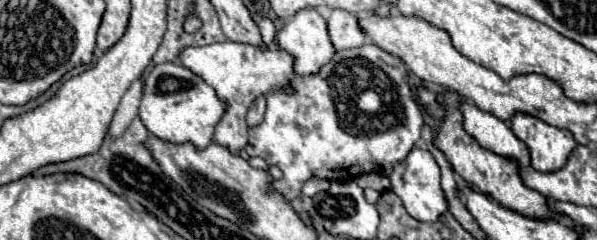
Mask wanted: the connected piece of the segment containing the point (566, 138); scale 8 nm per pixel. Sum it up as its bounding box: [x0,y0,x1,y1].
[512,113,578,173]

